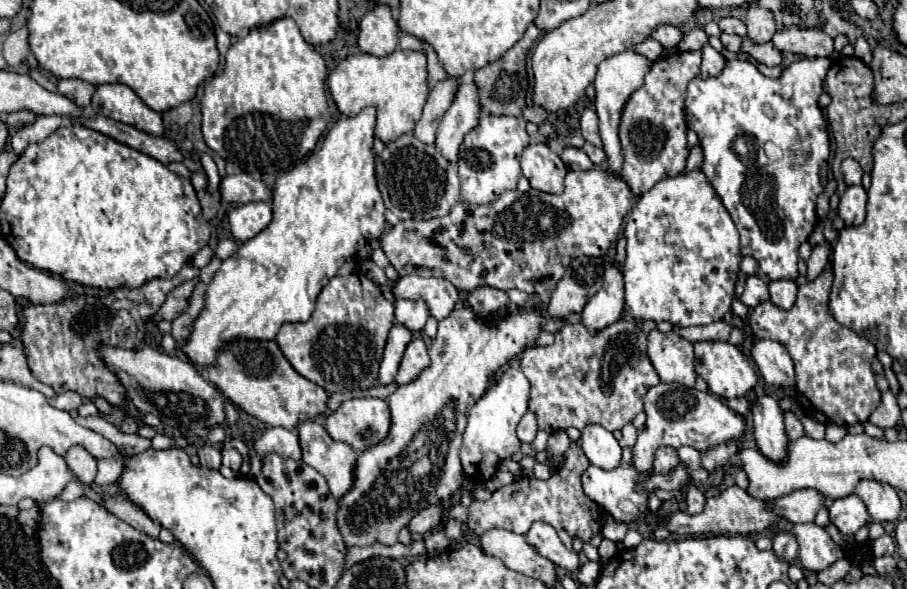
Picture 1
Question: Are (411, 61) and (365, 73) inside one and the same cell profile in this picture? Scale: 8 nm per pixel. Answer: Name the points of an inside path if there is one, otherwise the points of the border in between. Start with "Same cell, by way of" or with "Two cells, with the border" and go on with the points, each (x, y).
Same cell, by way of (392, 68), (368, 77)

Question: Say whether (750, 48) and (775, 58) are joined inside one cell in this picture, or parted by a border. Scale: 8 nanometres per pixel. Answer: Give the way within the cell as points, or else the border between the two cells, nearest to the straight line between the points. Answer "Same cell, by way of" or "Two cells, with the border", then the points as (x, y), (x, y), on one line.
Same cell, by way of (763, 48)

